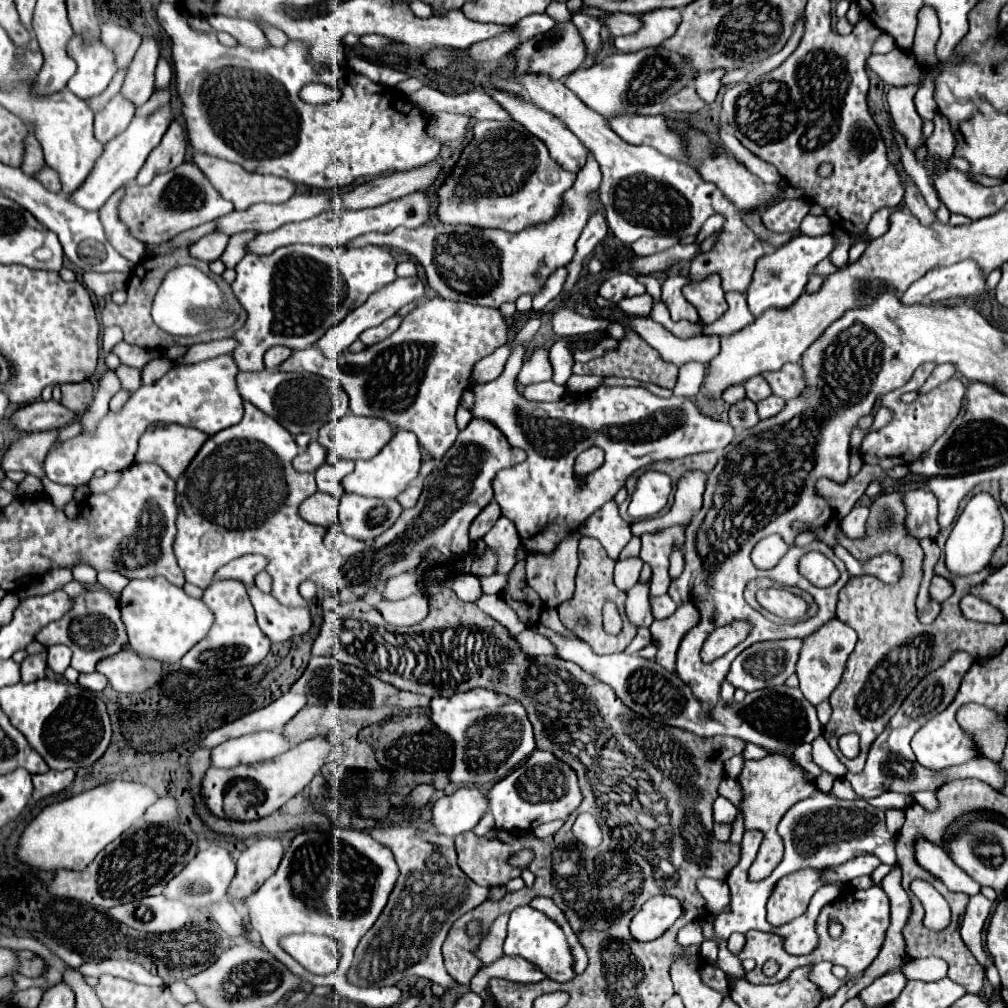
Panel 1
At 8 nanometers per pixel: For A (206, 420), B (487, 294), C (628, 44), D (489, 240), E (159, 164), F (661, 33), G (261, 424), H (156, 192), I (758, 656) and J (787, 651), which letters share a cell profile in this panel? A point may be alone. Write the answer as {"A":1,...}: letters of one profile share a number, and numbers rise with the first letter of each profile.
{"A":1,"B":2,"C":3,"D":2,"E":4,"F":3,"G":5,"H":6,"I":7,"J":7}

